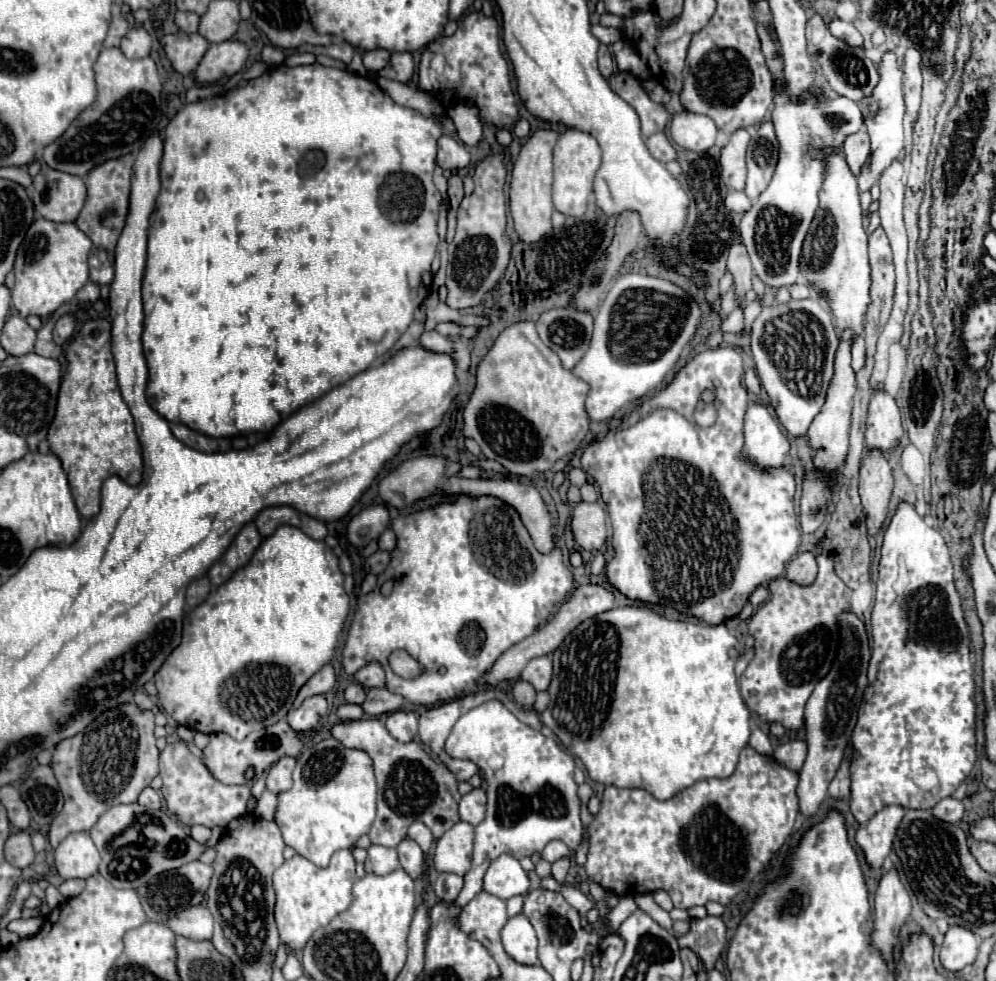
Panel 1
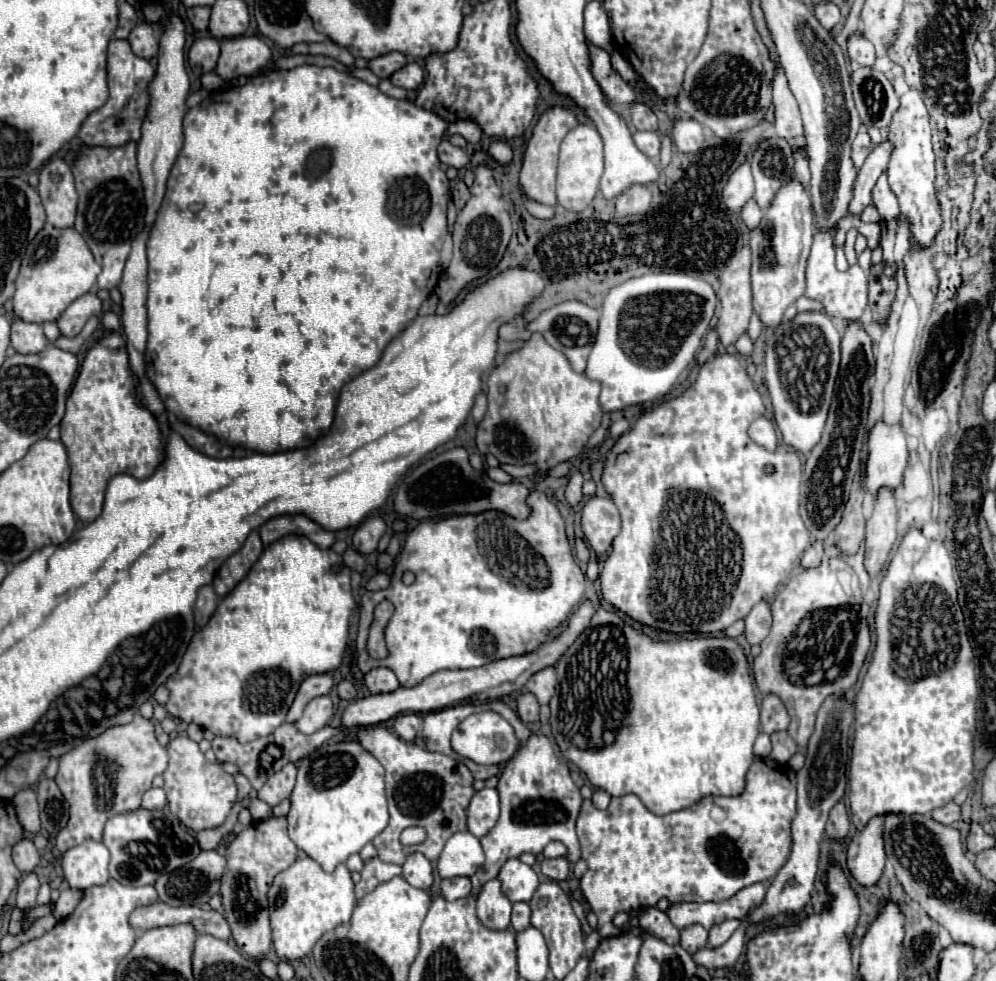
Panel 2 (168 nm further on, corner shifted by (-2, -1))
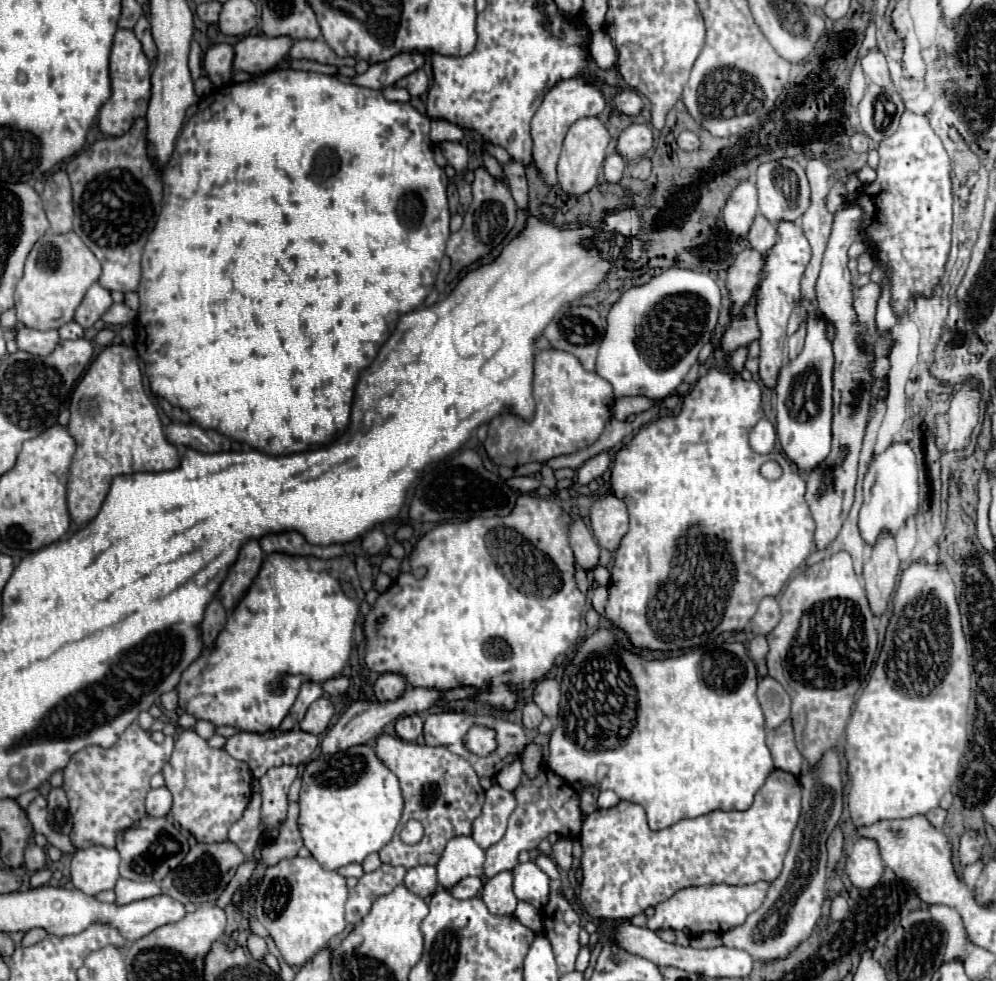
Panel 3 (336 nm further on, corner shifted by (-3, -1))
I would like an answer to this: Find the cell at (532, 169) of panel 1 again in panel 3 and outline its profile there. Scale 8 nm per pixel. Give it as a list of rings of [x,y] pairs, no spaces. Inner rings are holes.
[[[586,76],[560,80],[556,86],[552,86],[546,92],[530,126],[532,126],[532,140],[534,140],[534,152],[532,152],[534,164],[548,184],[556,184],[556,162],[560,156],[560,144],[564,142],[568,128],[584,116],[598,116],[604,110],[604,106],[606,106],[604,94],[596,86],[596,82]]]

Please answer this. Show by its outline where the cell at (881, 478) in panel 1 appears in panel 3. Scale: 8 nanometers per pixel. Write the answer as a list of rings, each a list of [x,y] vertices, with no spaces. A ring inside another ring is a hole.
[[[882,534],[864,564],[866,598],[874,616],[882,616],[888,610],[898,570],[900,560],[896,556],[896,542],[890,534]]]

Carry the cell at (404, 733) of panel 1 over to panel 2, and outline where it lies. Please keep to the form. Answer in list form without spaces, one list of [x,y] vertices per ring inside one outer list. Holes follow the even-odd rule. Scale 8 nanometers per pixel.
[[[399,714],[393,722],[393,730],[407,742],[413,742],[423,726],[423,718],[417,714]]]

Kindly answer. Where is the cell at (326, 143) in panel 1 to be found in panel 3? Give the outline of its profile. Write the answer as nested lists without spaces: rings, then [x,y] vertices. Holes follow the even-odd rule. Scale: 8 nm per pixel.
[[[274,70],[262,76],[254,76],[248,82],[240,82],[240,84],[232,84],[220,92],[216,92],[212,98],[204,98],[198,106],[198,112],[184,124],[176,144],[174,144],[174,152],[168,160],[168,164],[164,166],[164,198],[162,198],[162,212],[158,216],[156,228],[152,230],[146,246],[144,246],[144,254],[142,254],[142,280],[140,280],[140,288],[138,288],[138,296],[140,296],[140,310],[138,310],[138,356],[144,360],[146,364],[146,376],[150,382],[150,390],[152,394],[156,394],[162,410],[174,420],[174,422],[182,422],[182,424],[196,424],[202,426],[204,430],[216,430],[228,438],[234,438],[238,442],[246,442],[252,448],[264,452],[264,454],[294,454],[294,452],[304,452],[310,448],[318,448],[318,446],[326,446],[332,442],[336,432],[344,432],[344,428],[350,424],[350,404],[354,400],[354,388],[358,384],[360,372],[364,368],[368,368],[372,364],[372,360],[376,358],[380,346],[390,338],[390,334],[396,328],[396,322],[402,314],[416,310],[418,306],[422,306],[424,298],[428,296],[428,292],[432,290],[436,276],[438,276],[438,266],[440,260],[444,256],[444,248],[446,248],[446,238],[450,236],[450,212],[448,212],[448,200],[446,200],[446,184],[448,178],[444,174],[444,170],[434,162],[434,154],[432,154],[432,144],[430,144],[430,118],[420,114],[416,108],[412,108],[410,104],[404,102],[388,102],[382,96],[382,90],[370,90],[370,88],[362,88],[362,86],[354,86],[354,84],[344,84],[334,76],[326,76],[326,74],[314,74],[314,72],[302,72],[302,70]]]

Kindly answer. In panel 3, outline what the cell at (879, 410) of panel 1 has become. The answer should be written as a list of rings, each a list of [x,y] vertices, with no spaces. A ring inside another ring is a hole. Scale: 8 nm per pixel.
[[[892,444],[870,462],[864,478],[864,506],[860,510],[858,530],[866,544],[874,546],[882,532],[896,536],[898,528],[918,512],[918,470],[914,468],[914,452],[908,444]]]

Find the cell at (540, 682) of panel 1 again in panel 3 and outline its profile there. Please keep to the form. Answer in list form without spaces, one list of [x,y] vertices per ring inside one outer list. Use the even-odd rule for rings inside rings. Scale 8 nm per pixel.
[[[544,678],[538,682],[534,690],[534,702],[548,718],[558,716],[558,702],[560,702],[560,684],[552,678]]]

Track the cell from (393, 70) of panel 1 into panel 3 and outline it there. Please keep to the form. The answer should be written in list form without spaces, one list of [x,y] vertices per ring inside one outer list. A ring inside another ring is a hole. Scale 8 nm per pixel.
[[[416,70],[414,74],[408,74],[400,82],[396,82],[398,88],[406,88],[412,96],[422,96],[428,90],[428,76],[424,70]]]

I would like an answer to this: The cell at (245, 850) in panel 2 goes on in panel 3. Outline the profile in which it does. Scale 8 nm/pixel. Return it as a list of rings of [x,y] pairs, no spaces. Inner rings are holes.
[[[290,802],[288,804],[288,820],[280,826],[278,838],[262,848],[260,860],[266,862],[268,866],[284,860],[284,858],[292,858],[298,854],[298,850],[302,848],[302,836],[298,830],[298,802]]]

